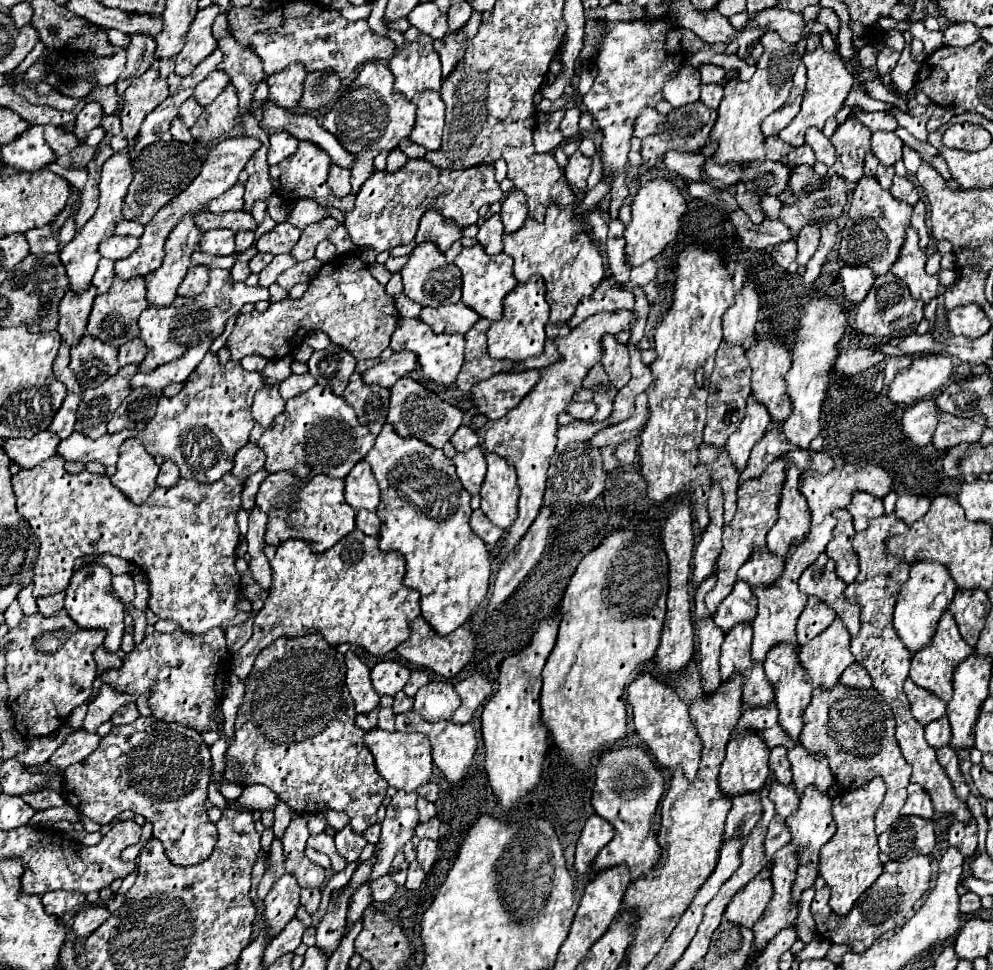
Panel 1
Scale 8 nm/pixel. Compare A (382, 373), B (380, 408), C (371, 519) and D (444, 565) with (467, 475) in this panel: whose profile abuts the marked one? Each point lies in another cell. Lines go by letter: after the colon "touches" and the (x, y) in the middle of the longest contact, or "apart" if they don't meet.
A: apart
B: apart
C: apart
D: touches (460, 479)

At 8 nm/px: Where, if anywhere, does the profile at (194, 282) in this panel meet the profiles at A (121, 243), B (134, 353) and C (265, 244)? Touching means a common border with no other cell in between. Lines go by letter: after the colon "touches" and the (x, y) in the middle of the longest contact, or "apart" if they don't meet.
A: apart
B: apart
C: apart

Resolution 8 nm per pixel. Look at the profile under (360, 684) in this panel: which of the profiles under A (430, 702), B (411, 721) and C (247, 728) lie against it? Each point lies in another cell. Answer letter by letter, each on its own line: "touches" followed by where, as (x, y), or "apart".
A: apart
B: apart
C: touches (347, 687)

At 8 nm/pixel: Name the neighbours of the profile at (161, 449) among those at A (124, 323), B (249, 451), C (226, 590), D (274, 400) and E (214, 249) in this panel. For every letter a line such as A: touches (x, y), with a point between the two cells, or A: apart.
A: apart
B: touches (234, 455)
C: touches (202, 482)
D: touches (251, 404)
E: apart

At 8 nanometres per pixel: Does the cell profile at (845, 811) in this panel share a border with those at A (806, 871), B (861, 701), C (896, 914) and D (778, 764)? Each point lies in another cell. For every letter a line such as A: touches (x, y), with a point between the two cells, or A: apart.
A: touches (830, 838)
B: touches (881, 802)
C: touches (854, 902)
D: apart

